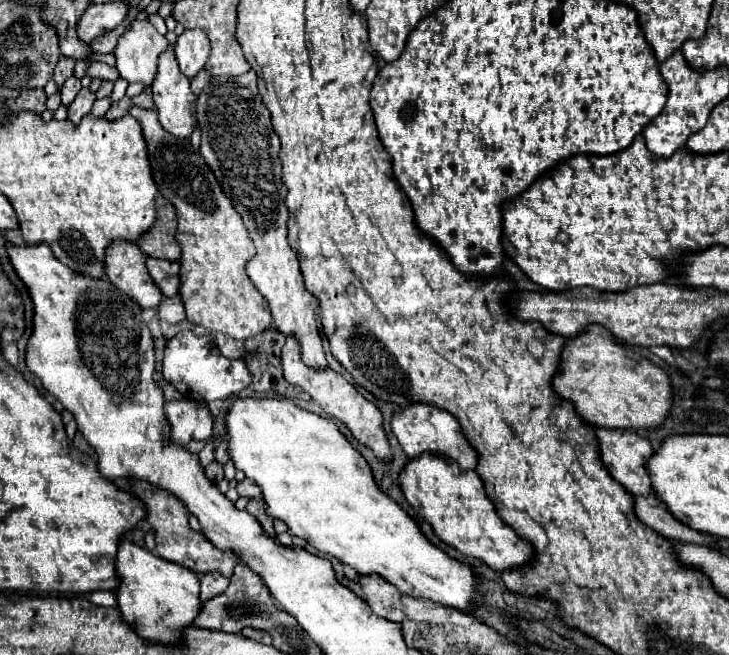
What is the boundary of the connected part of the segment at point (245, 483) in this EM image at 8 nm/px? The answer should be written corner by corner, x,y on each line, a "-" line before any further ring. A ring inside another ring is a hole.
243,479
243,481
237,483
237,493
241,497
255,497
261,491
259,491
259,487
255,487
255,483
251,483
251,479

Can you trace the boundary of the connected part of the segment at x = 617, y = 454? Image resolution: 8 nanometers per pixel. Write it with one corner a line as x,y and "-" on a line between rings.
597,427
597,437
599,437
599,447
601,447
601,459
607,465
609,473
623,485
631,495
655,495
649,471
647,471
647,461
655,453
651,443
633,433
633,431
617,431
617,429
599,429

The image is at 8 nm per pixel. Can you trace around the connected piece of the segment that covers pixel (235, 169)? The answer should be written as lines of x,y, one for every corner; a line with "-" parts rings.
247,71
239,77
211,77
207,87
197,97
197,121
201,127
201,155
205,163
211,167
223,193
233,201
235,209
241,213
243,223
255,243
257,255
247,263
247,275
257,287
257,291
267,299
273,323
283,335
295,335
301,343
301,357
309,367
325,367
325,353
321,347
321,335
317,327
317,299
305,289
303,275
299,269
297,253
287,243
287,219
289,211
285,207
287,187
281,179
281,161
279,161
279,137
271,125
271,117
267,107
261,101
257,91
257,75
255,71

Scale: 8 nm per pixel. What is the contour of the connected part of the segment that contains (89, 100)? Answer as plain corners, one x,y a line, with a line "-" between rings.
81,89
75,97
75,101
69,105
69,121
79,123
91,111
93,101
95,101
95,95
89,89

